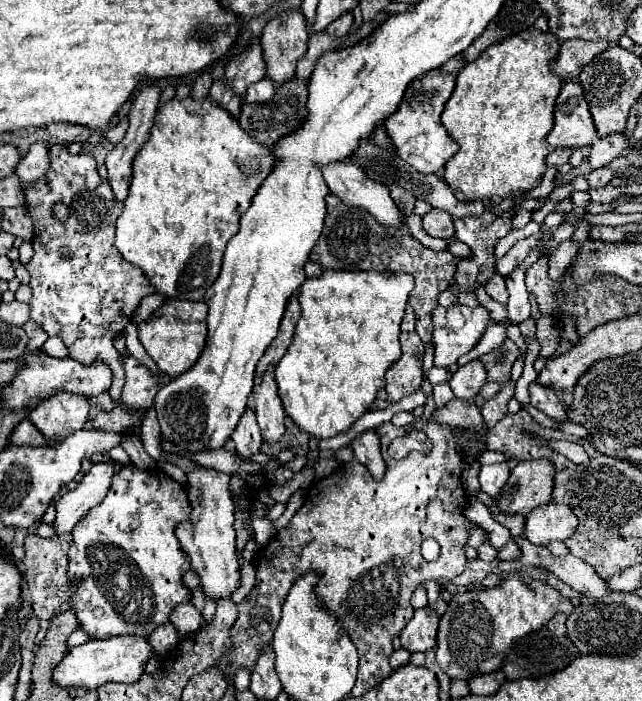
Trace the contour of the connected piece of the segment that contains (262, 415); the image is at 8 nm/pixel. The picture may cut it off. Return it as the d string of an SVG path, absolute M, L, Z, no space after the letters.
M273 367L265 371L263 383L253 387L255 397L255 415L261 429L261 437L267 441L279 441L285 433L285 413L281 409L281 399L277 395L277 383Z

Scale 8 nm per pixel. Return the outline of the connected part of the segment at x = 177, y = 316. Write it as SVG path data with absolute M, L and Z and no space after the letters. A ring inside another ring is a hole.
M167 299L157 311L153 311L153 315L145 323L139 325L139 341L165 377L175 379L191 369L191 365L195 365L207 337L205 317L207 305L203 301Z

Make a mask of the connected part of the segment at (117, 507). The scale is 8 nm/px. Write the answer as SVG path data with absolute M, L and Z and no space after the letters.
M123 467L113 475L107 497L89 509L89 513L73 527L67 579L75 587L69 607L75 611L79 627L91 639L107 639L115 635L135 635L149 639L151 633L169 621L171 611L191 601L191 589L183 583L183 573L191 567L189 555L181 549L175 535L179 523L191 519L191 503L185 487L163 471L141 471Z

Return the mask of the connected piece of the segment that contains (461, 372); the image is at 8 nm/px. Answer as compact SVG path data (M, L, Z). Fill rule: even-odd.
M473 359L467 365L459 367L449 381L455 397L465 401L475 401L485 383L487 383L487 371L479 359Z

